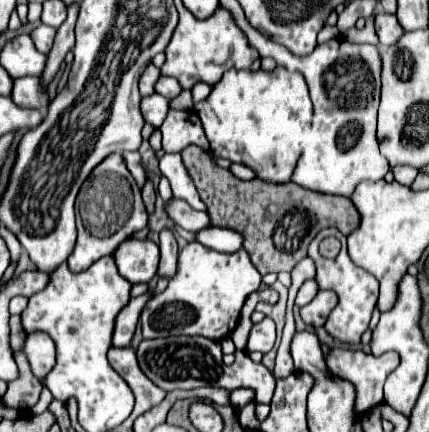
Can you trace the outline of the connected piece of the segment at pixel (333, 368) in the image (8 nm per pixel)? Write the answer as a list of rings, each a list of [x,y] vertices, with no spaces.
[[[331,348],[329,354],[325,356],[325,364],[333,376],[345,378],[355,386],[355,414],[363,416],[373,406],[383,402],[383,384],[385,384],[387,376],[399,366],[399,354],[397,352],[385,352],[383,356],[373,356],[373,354],[365,354],[361,350]]]

